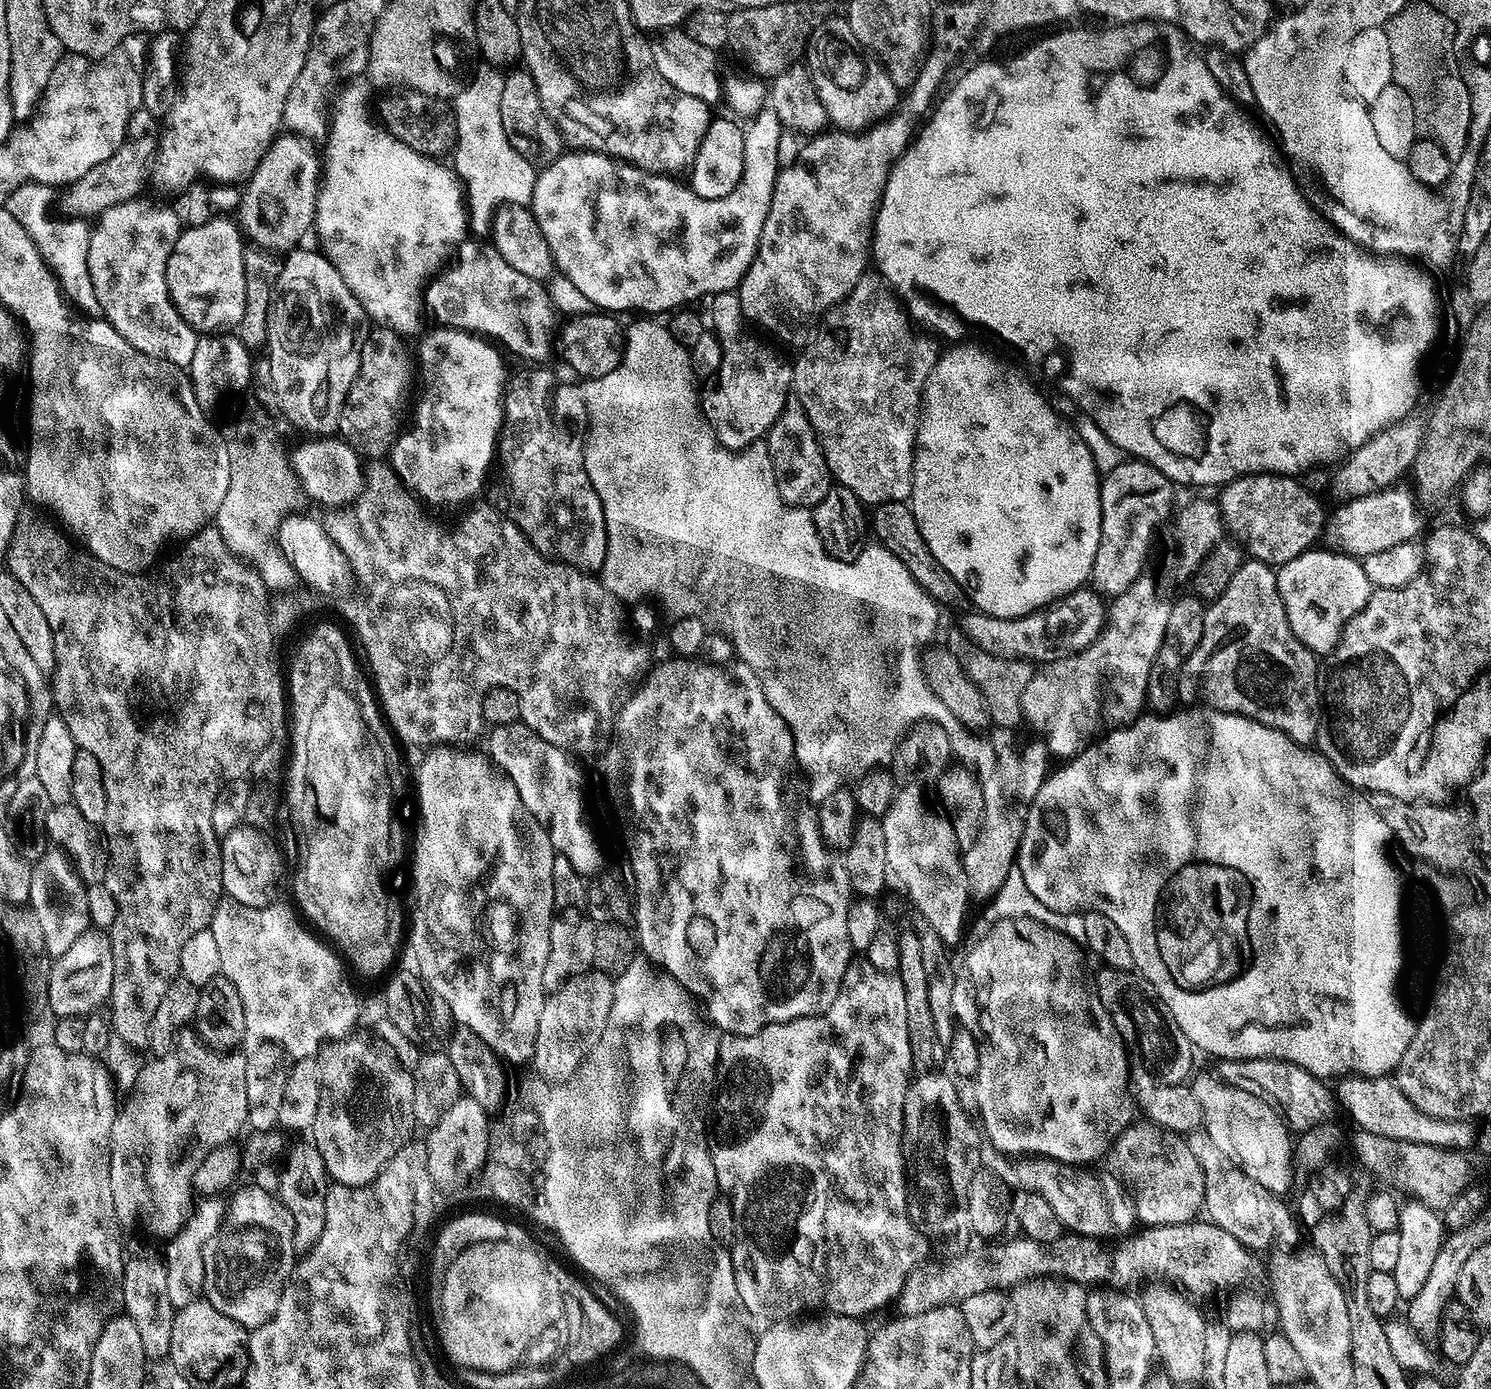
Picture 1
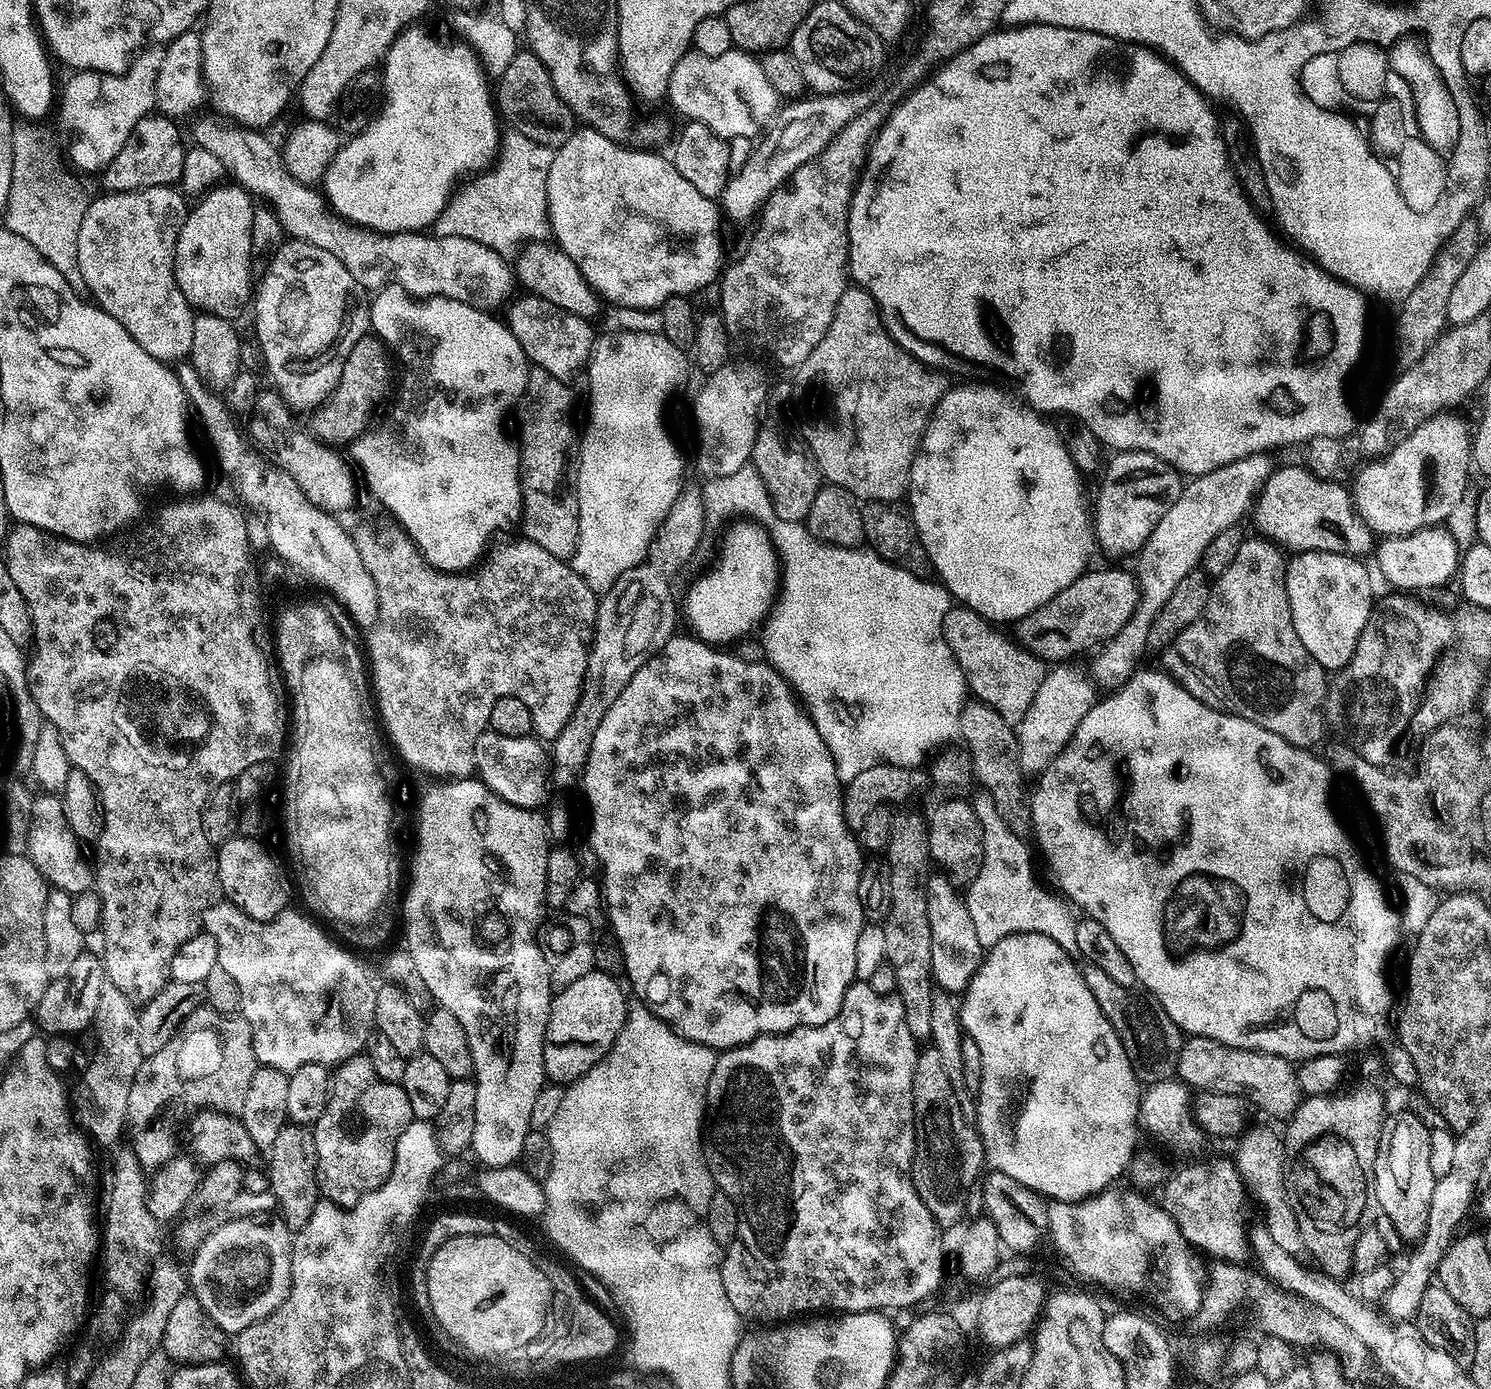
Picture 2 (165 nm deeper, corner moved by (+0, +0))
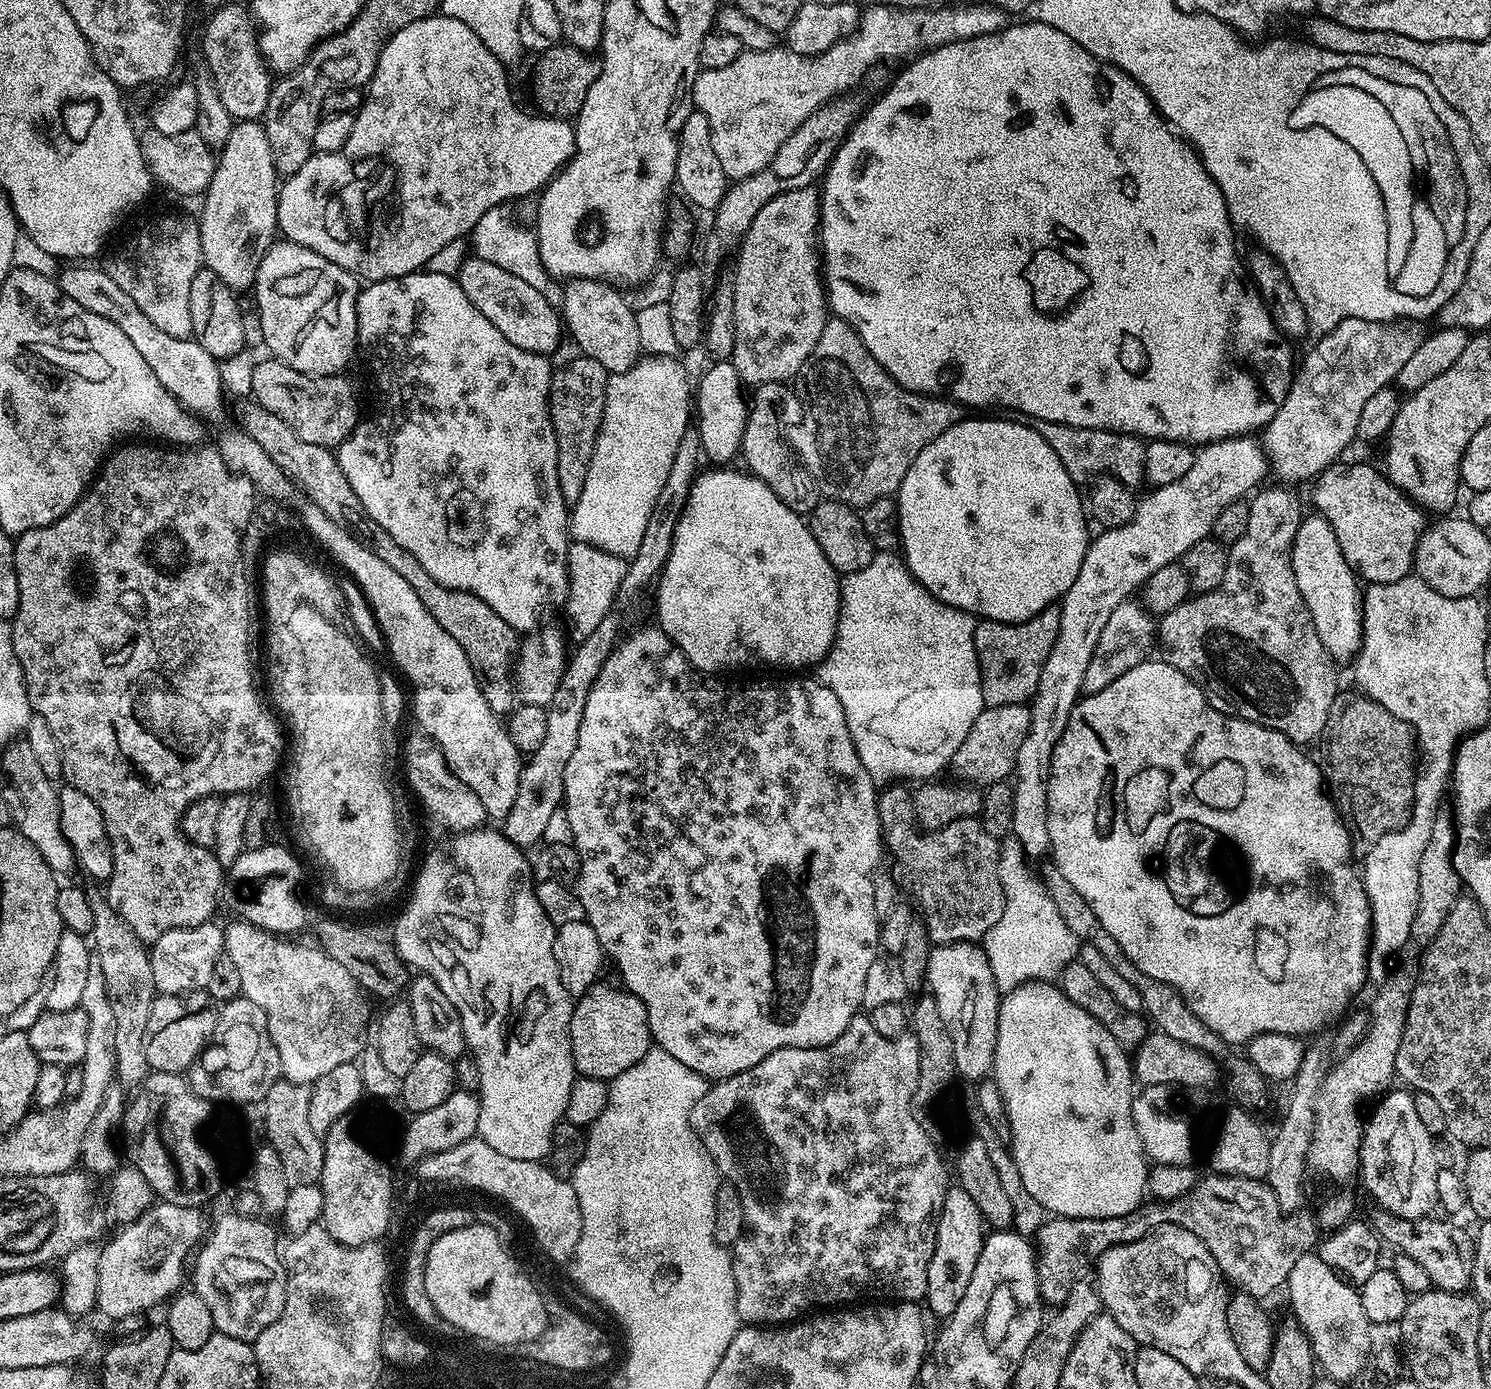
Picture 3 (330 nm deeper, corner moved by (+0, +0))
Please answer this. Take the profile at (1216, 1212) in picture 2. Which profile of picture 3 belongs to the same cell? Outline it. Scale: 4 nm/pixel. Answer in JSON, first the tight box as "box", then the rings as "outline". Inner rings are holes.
{"box":[1034,1174,1296,1306],"outline":[[[1208,1174],[1208,1177],[1197,1179],[1185,1196],[1177,1200],[1163,1202],[1145,1202],[1133,1212],[1122,1214],[1118,1218],[1070,1218],[1058,1216],[1045,1219],[1044,1225],[1034,1237],[1034,1251],[1036,1254],[1036,1281],[1040,1287],[1040,1299],[1049,1305],[1058,1306],[1066,1302],[1066,1294],[1070,1294],[1076,1281],[1081,1279],[1084,1267],[1095,1261],[1102,1253],[1118,1244],[1129,1244],[1134,1240],[1141,1240],[1146,1233],[1160,1227],[1162,1224],[1178,1224],[1190,1230],[1202,1242],[1206,1242],[1206,1250],[1210,1250],[1212,1263],[1218,1269],[1221,1277],[1229,1285],[1236,1287],[1245,1296],[1263,1298],[1271,1292],[1285,1287],[1288,1275],[1294,1266],[1296,1256],[1292,1252],[1294,1235],[1291,1227],[1281,1223],[1284,1211],[1278,1206],[1278,1198],[1274,1190],[1263,1179],[1251,1180],[1245,1176],[1221,1176]]]}

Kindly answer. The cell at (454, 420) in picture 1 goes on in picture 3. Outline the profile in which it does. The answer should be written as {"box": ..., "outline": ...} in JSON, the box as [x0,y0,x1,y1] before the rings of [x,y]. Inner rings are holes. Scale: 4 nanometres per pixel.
{"box":[336,270,570,634],"outline":[[[421,270],[411,272],[409,276],[399,276],[393,280],[377,280],[359,289],[356,298],[356,347],[358,356],[364,359],[364,368],[376,387],[376,409],[365,415],[357,424],[336,452],[338,462],[342,466],[342,474],[346,474],[346,482],[354,486],[354,494],[358,494],[358,502],[366,510],[366,514],[398,546],[402,546],[442,586],[462,590],[482,598],[498,618],[502,618],[511,628],[520,634],[532,634],[541,627],[540,611],[544,603],[565,603],[568,595],[568,560],[567,552],[570,543],[570,504],[564,499],[558,486],[558,442],[554,434],[552,419],[548,413],[548,395],[554,364],[548,356],[540,356],[537,352],[527,352],[514,342],[502,338],[502,330],[486,318],[466,298],[459,279]]]}

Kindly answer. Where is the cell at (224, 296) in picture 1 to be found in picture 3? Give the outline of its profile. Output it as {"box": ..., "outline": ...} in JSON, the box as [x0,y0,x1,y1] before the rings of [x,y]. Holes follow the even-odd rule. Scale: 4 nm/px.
{"box":[198,123,278,294],"outline":[[[233,123],[226,146],[219,149],[214,178],[203,200],[204,209],[198,212],[203,267],[218,274],[233,292],[243,294],[255,285],[258,266],[278,236],[278,173],[263,123]]]}

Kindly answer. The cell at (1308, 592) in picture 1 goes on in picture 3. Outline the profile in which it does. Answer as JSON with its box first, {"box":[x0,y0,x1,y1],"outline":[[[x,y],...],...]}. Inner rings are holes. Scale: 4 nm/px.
{"box":[1294,515,1362,661],"outline":[[[1305,515],[1301,519],[1298,534],[1294,534],[1294,582],[1298,582],[1302,602],[1306,602],[1306,610],[1310,610],[1314,630],[1318,630],[1318,638],[1329,656],[1337,661],[1351,661],[1360,651],[1362,642],[1362,588],[1356,573],[1342,554],[1342,546],[1338,546],[1338,538],[1334,538],[1330,522],[1322,515],[1311,515]]]}

